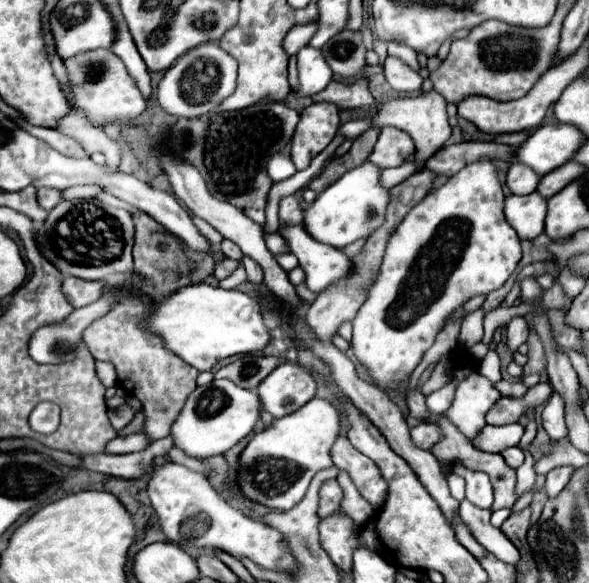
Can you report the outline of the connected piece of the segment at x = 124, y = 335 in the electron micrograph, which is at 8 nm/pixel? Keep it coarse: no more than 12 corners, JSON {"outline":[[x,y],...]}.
{"outline":[[132,273],[84,331],[96,361],[142,403],[144,433],[170,433],[198,371],[142,323],[164,301]]}

